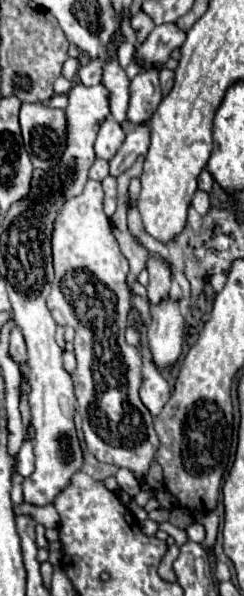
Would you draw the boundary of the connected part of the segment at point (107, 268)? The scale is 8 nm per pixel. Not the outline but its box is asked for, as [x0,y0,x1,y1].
[48,180,158,476]

